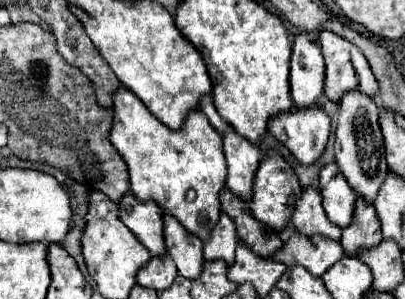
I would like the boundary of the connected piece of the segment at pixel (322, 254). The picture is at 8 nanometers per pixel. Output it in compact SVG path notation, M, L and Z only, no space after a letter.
M293 234L283 248L273 254L275 262L283 262L287 266L301 264L313 276L323 276L337 260L343 256L343 246L339 242L329 242L329 238L305 238L303 234Z

